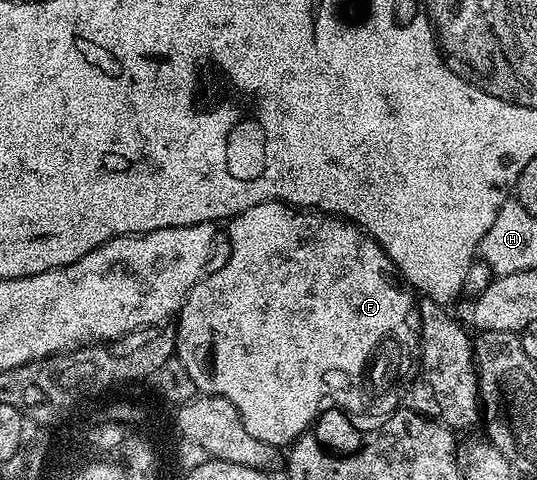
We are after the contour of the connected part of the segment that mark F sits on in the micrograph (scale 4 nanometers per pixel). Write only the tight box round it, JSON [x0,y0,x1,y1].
[174,201,414,447]

